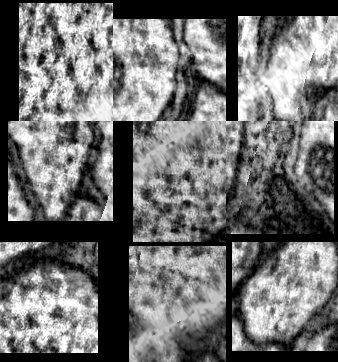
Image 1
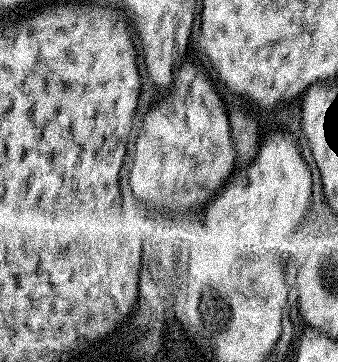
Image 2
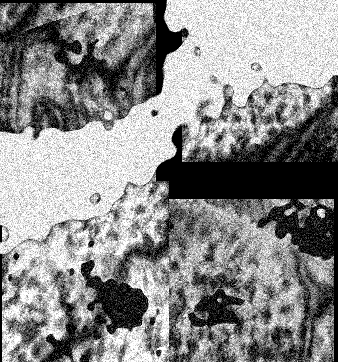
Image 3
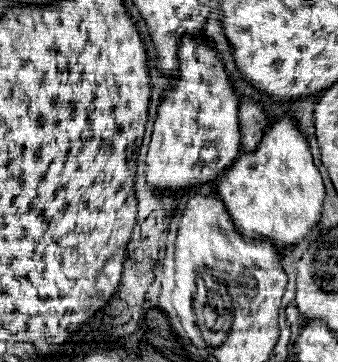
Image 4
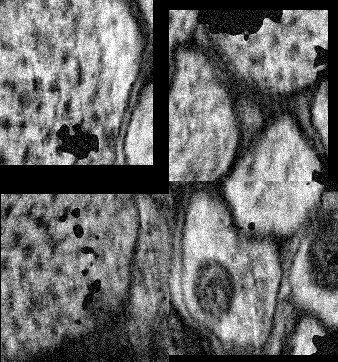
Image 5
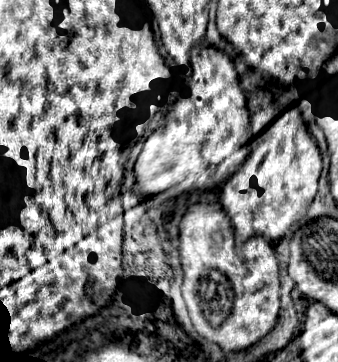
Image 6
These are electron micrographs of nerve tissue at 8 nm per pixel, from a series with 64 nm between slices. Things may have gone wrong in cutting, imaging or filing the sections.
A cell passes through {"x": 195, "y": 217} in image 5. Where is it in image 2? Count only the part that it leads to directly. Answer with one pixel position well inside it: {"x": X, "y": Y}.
{"x": 256, "y": 292}

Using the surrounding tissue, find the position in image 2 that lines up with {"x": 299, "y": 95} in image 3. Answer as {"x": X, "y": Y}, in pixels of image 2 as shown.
{"x": 105, "y": 296}

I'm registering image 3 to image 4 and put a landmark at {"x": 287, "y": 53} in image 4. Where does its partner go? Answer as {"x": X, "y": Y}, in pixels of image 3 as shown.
{"x": 76, "y": 228}

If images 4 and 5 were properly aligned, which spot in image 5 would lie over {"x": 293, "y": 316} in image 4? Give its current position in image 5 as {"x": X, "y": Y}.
{"x": 288, "y": 311}

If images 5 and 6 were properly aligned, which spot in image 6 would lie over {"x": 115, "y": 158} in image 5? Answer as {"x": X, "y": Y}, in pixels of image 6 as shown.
{"x": 122, "y": 179}

